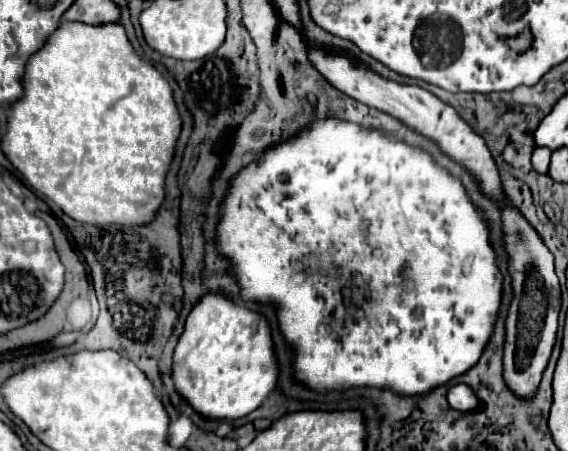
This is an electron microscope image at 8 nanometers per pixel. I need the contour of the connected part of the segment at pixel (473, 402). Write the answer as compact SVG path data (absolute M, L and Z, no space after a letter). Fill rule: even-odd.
M465 383L453 385L453 387L447 391L447 401L449 401L449 405L451 405L453 409L463 411L463 413L475 411L477 405L479 405L477 395L475 395L475 393L471 391L471 387L465 385Z

